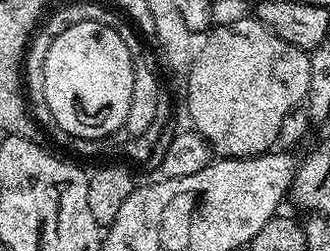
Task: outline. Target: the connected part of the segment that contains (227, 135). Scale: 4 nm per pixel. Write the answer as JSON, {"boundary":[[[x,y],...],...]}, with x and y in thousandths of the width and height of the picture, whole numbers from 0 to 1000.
{"boundary":[[[773,68],[715,76],[682,108],[661,108],[627,143],[630,175],[609,203],[603,191],[564,287],[579,502],[658,622],[745,633],[755,618],[803,614],[839,582],[836,550],[852,550],[870,458],[930,398],[945,239],[936,207],[879,179],[879,163],[861,163]]]}

